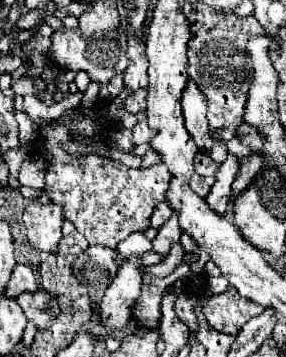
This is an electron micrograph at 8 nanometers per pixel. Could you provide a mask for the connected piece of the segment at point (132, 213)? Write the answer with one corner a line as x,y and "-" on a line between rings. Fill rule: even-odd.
95,105
93,109
81,107
77,109
77,115
69,127
61,119
45,125
41,129
39,143
41,155
47,161
45,193
49,199
63,207
65,219
71,221
89,243
101,243
111,249
115,249
127,235
149,229
151,213
159,203
165,201
165,189
169,187
171,179
169,169
165,169
163,163
149,169
131,169
119,161
93,153
85,157
71,157
61,147
67,141
107,141
107,135
113,129
115,127
107,119
101,105

